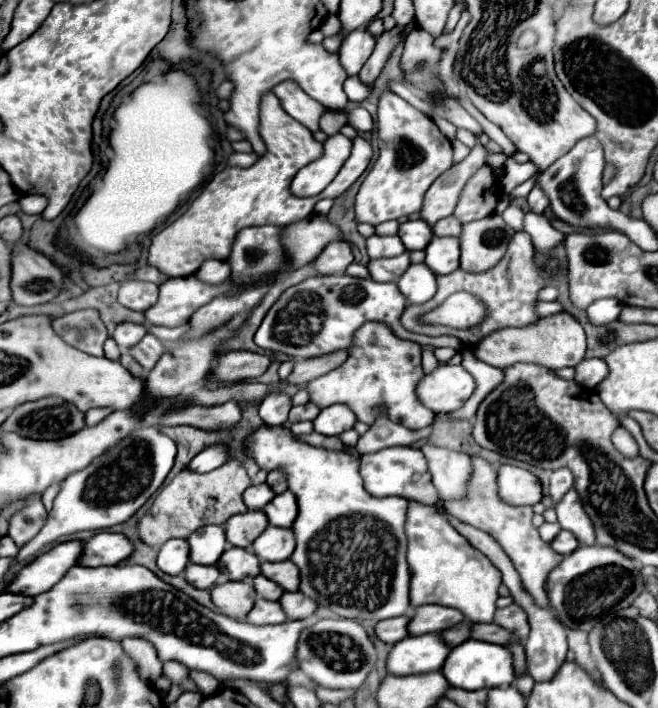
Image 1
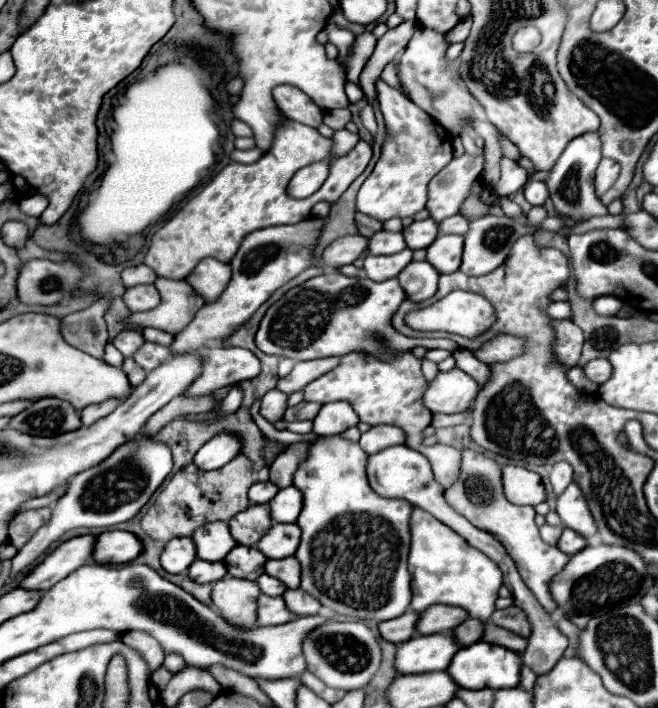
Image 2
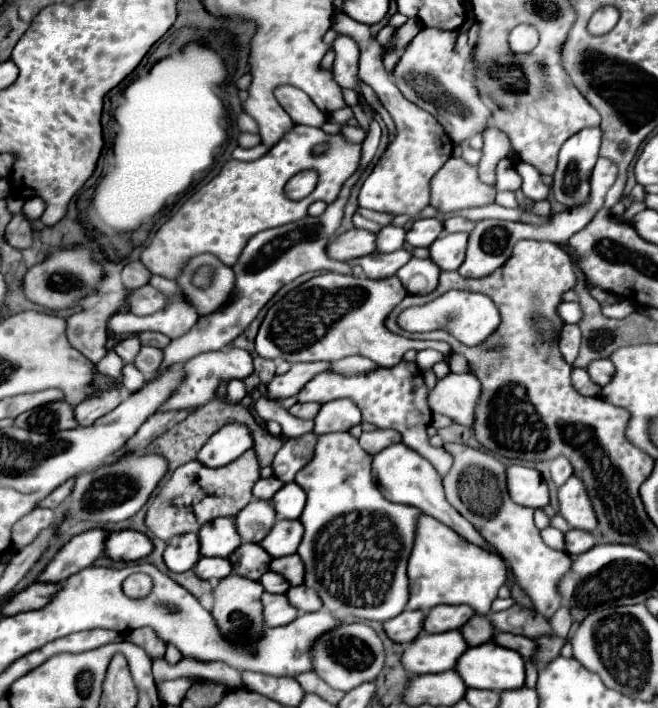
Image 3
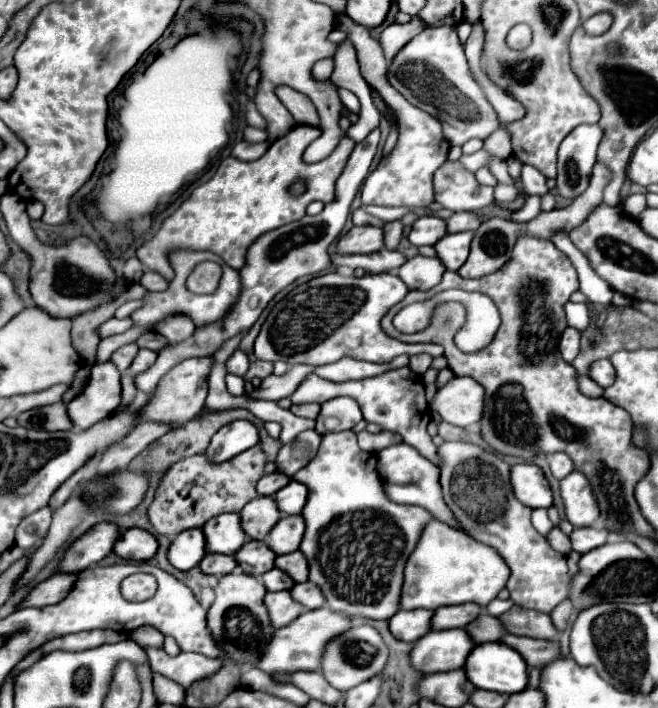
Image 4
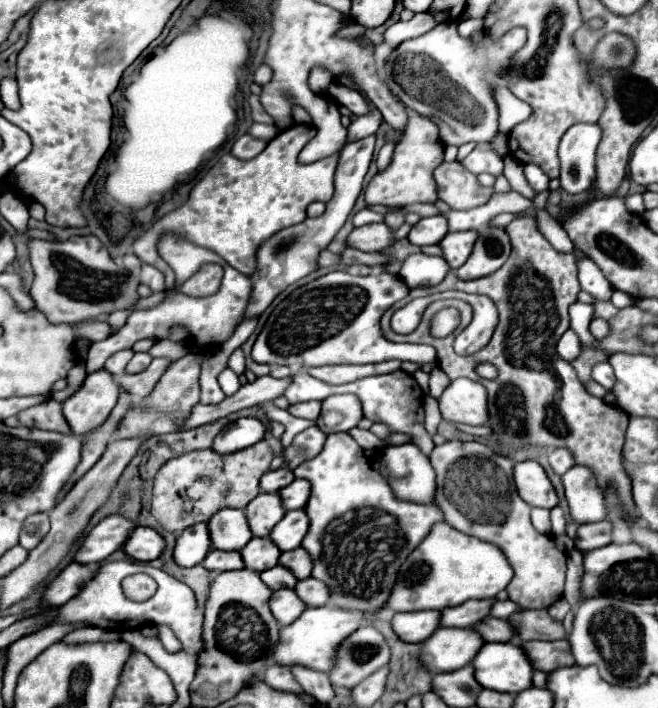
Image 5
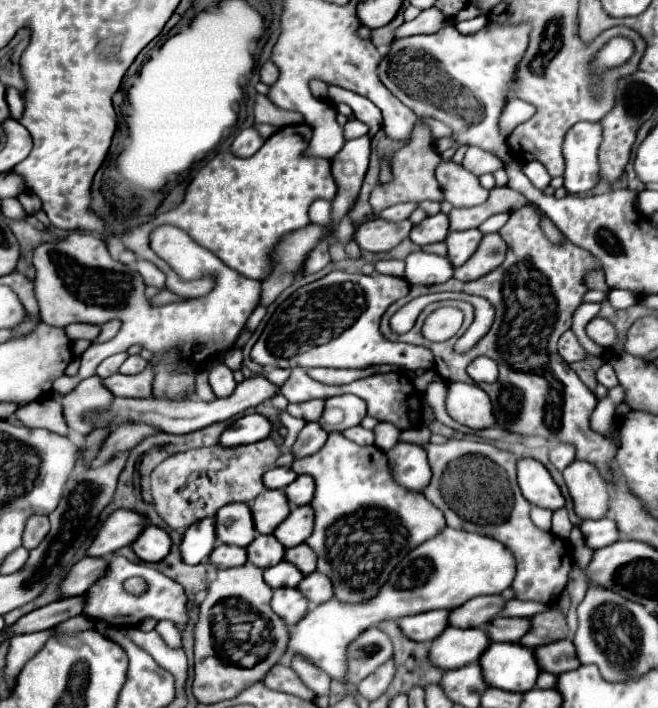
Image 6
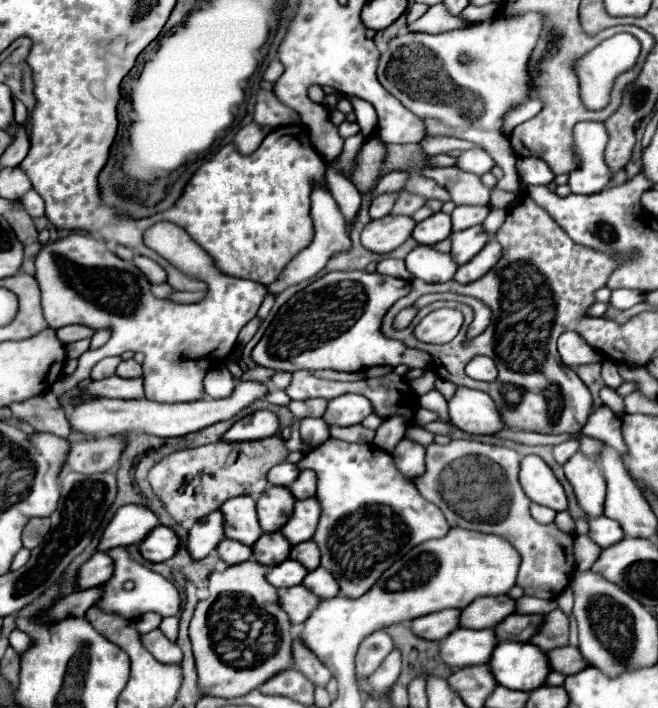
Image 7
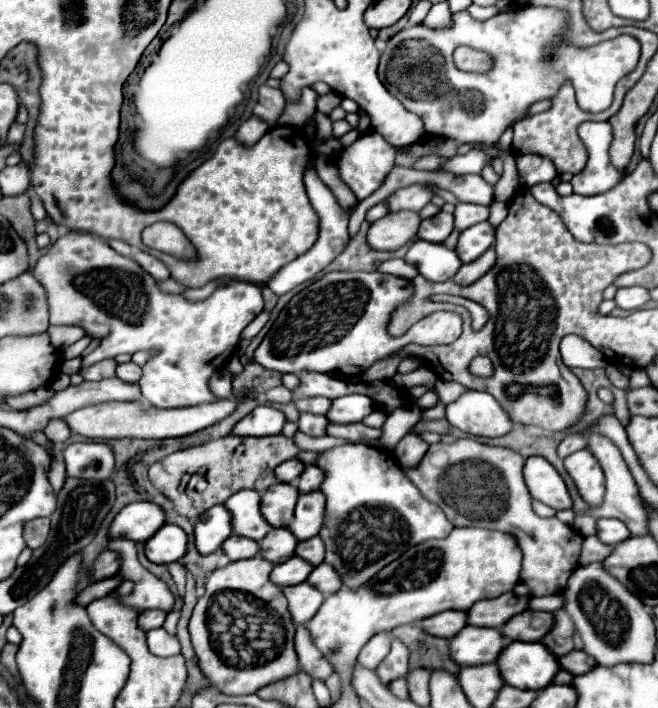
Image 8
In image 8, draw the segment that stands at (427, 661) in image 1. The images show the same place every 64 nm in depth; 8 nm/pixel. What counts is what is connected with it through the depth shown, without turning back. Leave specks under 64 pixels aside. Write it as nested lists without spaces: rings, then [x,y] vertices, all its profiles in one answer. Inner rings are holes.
[[[466,626],[454,638],[450,638],[450,658],[468,658],[468,662],[458,664],[488,664],[496,662],[496,656],[504,648],[504,638],[496,628],[476,628]]]

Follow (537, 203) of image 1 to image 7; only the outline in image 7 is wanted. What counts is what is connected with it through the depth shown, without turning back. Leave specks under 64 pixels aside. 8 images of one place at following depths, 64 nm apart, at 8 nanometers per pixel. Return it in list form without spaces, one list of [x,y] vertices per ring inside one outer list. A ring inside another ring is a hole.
[[[518,158],[516,170],[526,184],[548,186],[554,180],[554,174],[550,172],[550,168],[544,164],[544,160],[538,160],[538,158],[526,158],[526,160]]]

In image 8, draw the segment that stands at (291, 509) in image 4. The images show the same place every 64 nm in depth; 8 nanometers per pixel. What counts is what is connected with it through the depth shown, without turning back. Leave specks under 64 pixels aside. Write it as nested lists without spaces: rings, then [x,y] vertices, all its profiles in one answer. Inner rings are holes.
[[[306,466],[302,476],[296,480],[296,488],[300,494],[306,494],[306,492],[314,492],[320,488],[322,484],[322,470],[316,468],[316,466]]]

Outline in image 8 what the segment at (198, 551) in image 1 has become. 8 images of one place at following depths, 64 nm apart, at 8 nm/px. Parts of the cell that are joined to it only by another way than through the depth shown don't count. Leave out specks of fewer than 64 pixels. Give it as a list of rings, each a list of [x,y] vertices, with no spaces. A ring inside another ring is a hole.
[[[242,490],[230,496],[224,506],[232,516],[232,534],[246,536],[250,540],[262,540],[270,526],[260,516],[260,494],[254,490]]]

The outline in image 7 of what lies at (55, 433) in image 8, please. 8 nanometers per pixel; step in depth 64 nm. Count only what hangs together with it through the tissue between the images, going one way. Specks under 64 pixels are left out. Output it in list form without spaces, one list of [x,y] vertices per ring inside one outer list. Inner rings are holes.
[[[52,392],[34,396],[20,404],[10,404],[10,410],[18,420],[28,422],[38,432],[52,432],[60,438],[68,438],[72,432],[68,416],[62,412],[58,398]]]

